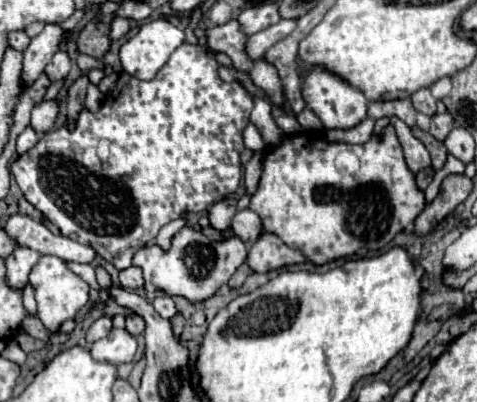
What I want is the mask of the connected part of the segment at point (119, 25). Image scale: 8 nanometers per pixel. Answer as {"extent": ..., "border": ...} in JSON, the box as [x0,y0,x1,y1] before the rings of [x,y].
{"extent":[111,16,129,40],"border":[[[115,16],[115,18],[113,18],[113,24],[111,24],[111,40],[119,40],[119,38],[125,36],[127,32],[129,32],[129,24],[127,24],[127,20]]]}

